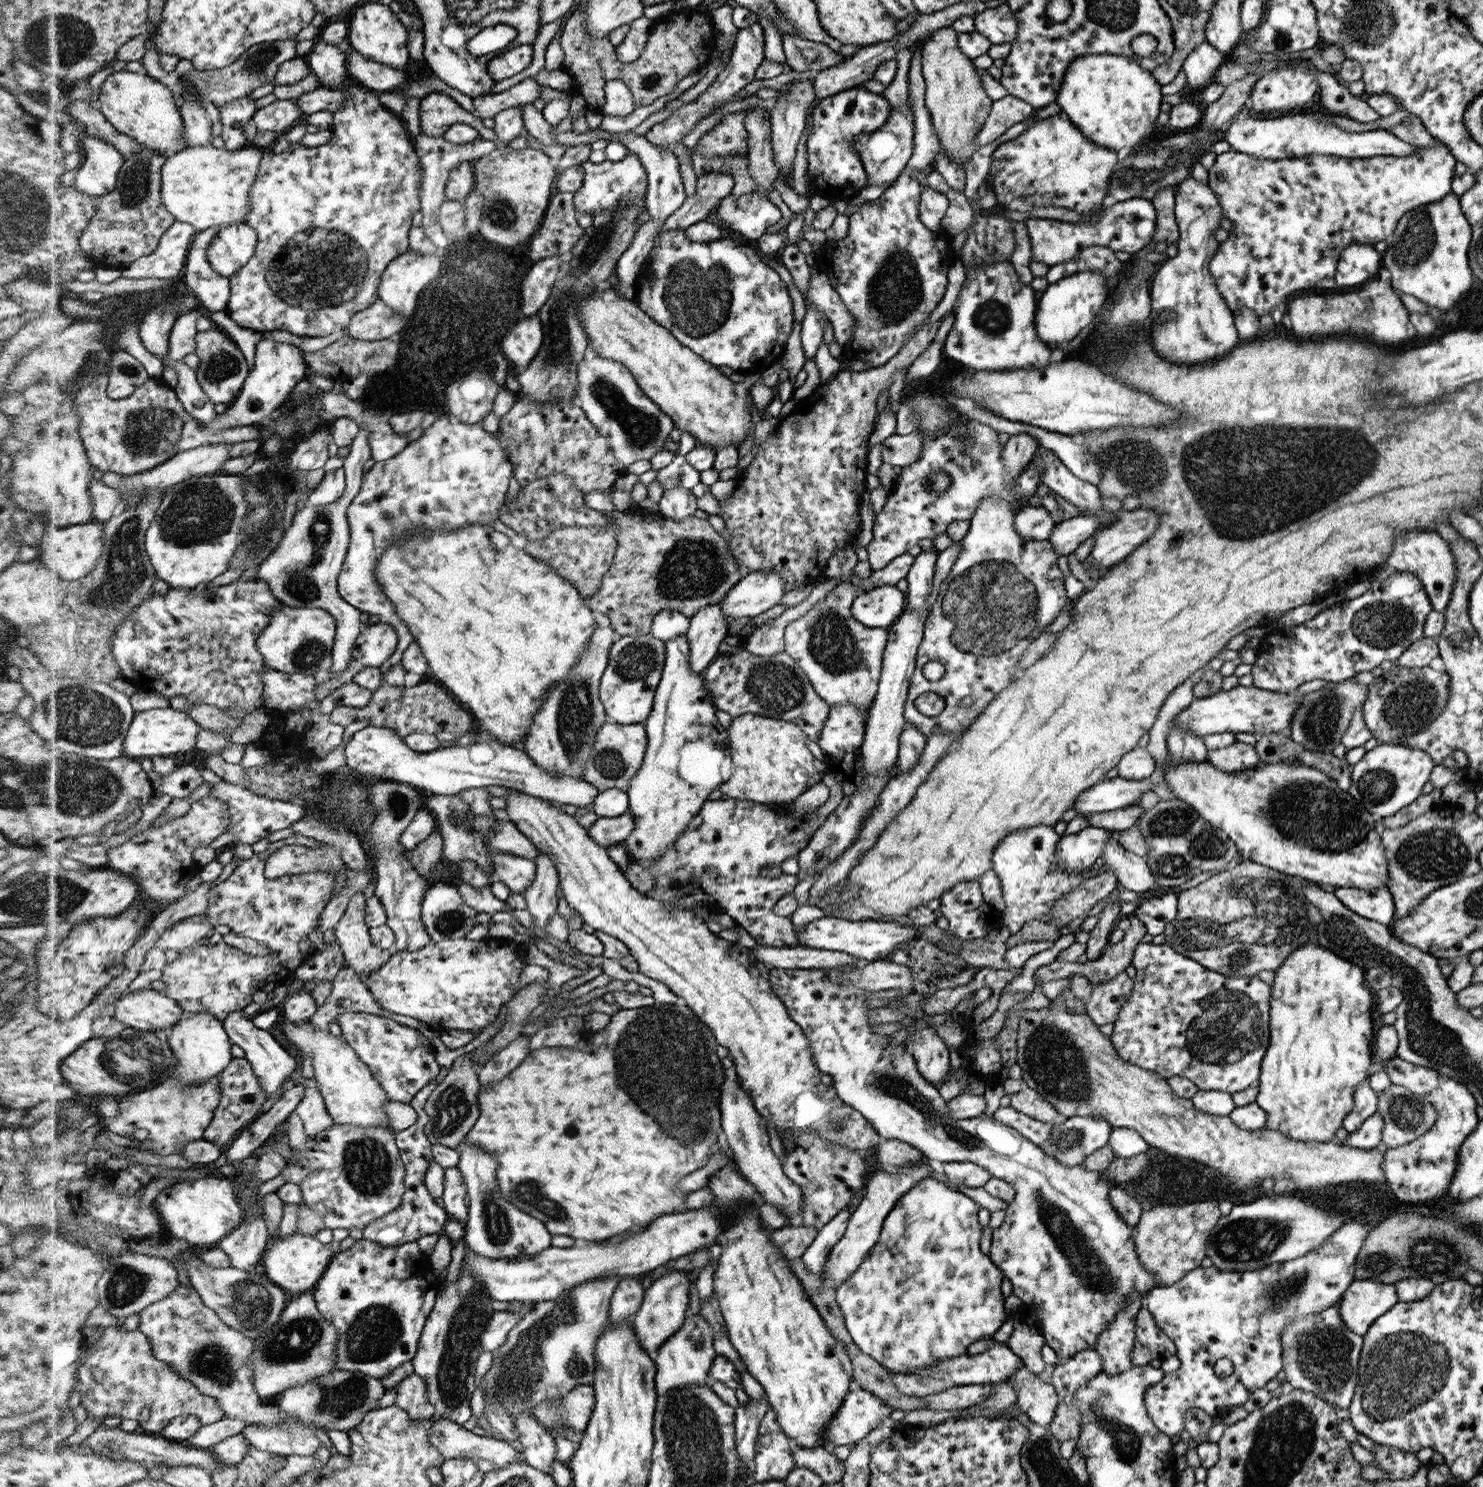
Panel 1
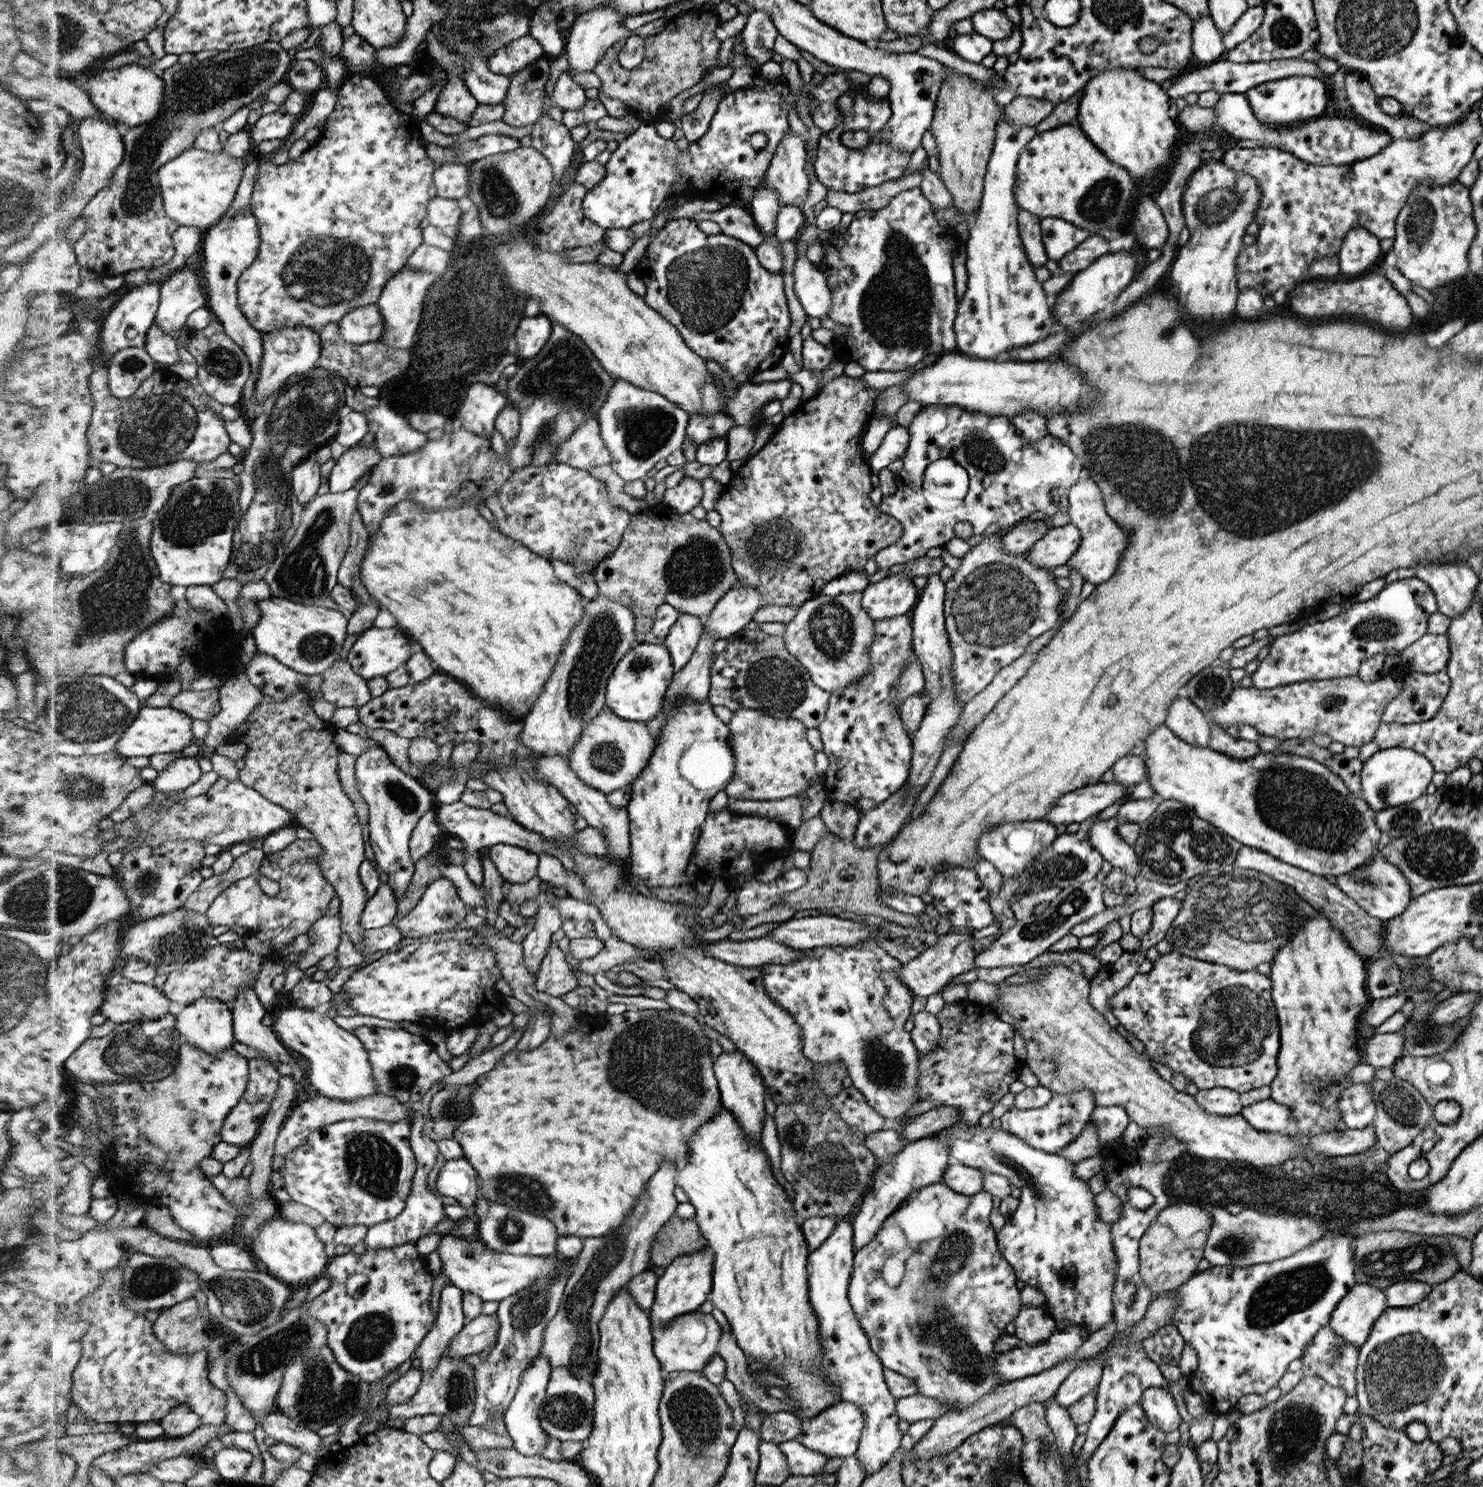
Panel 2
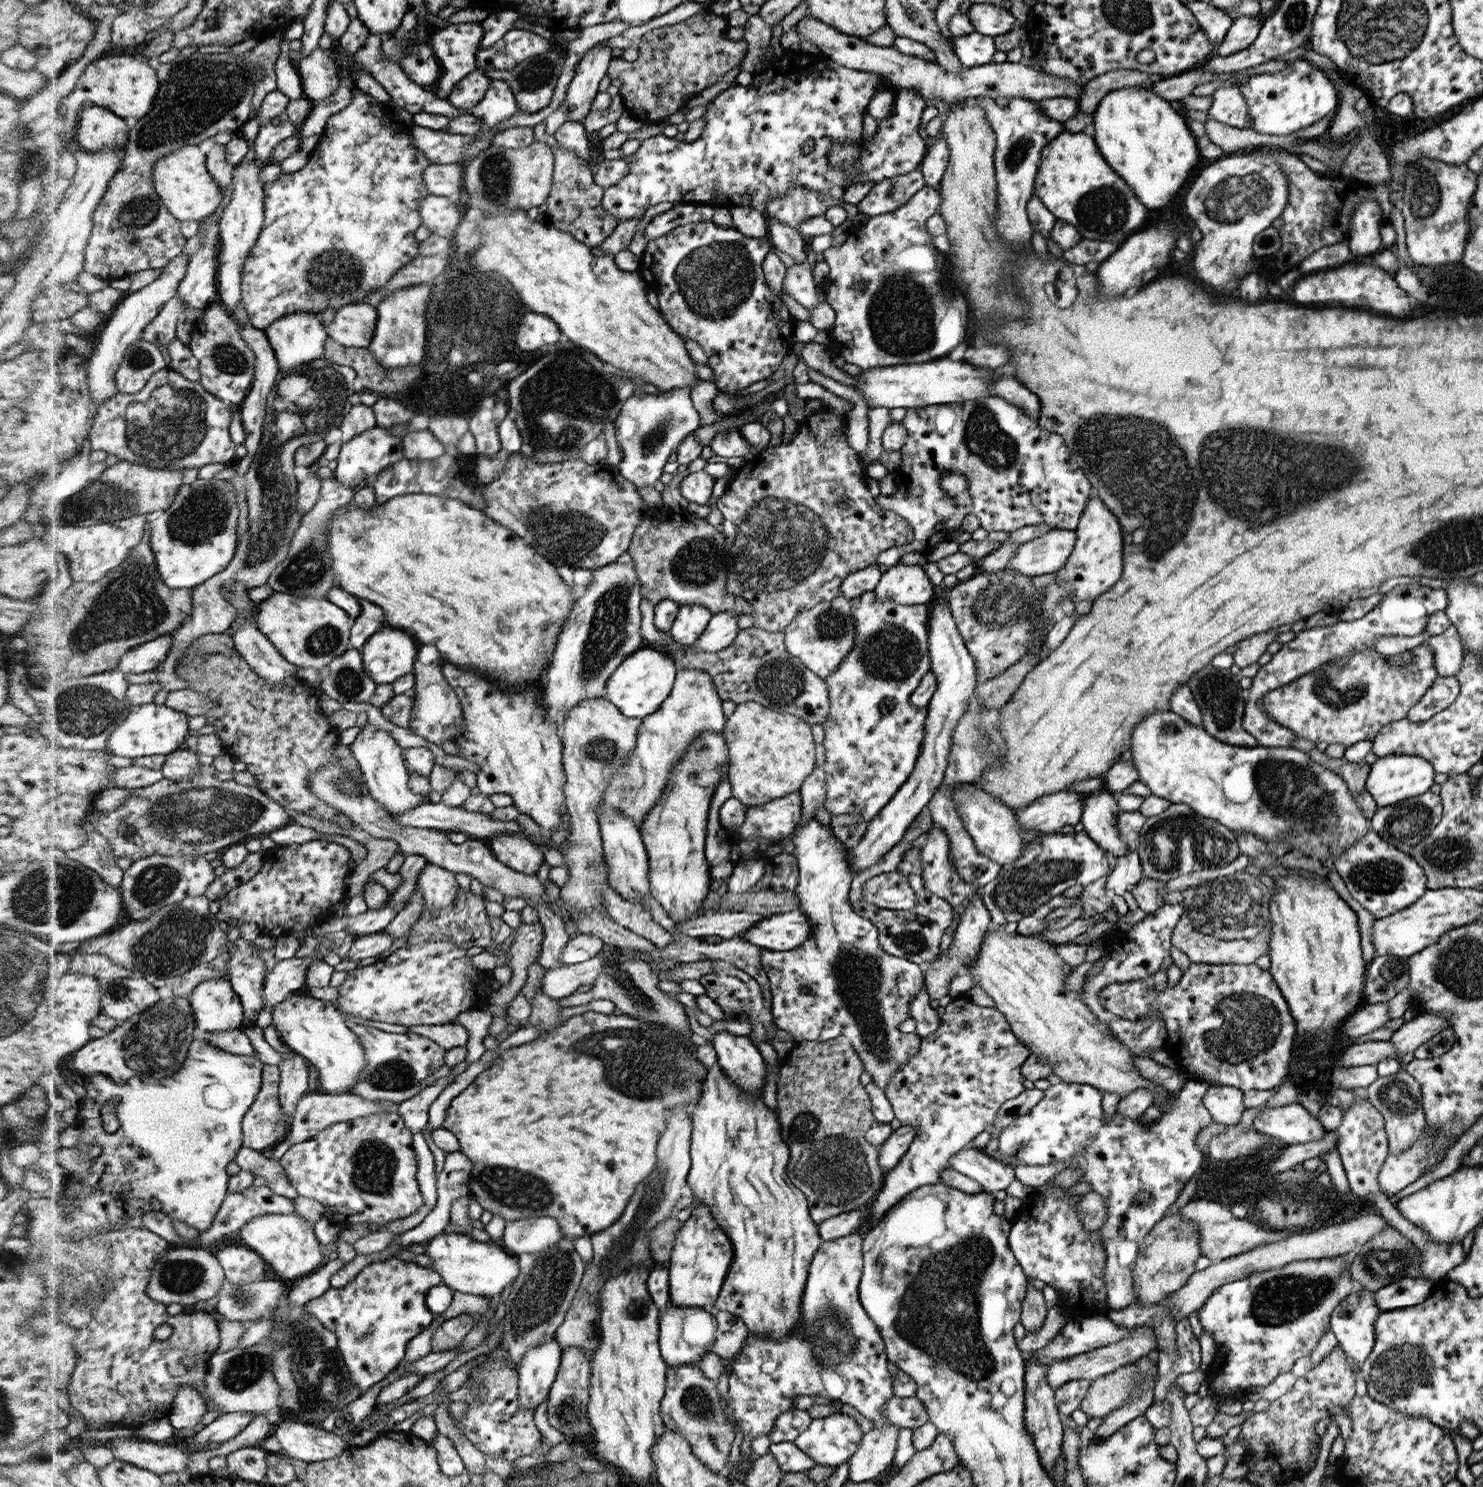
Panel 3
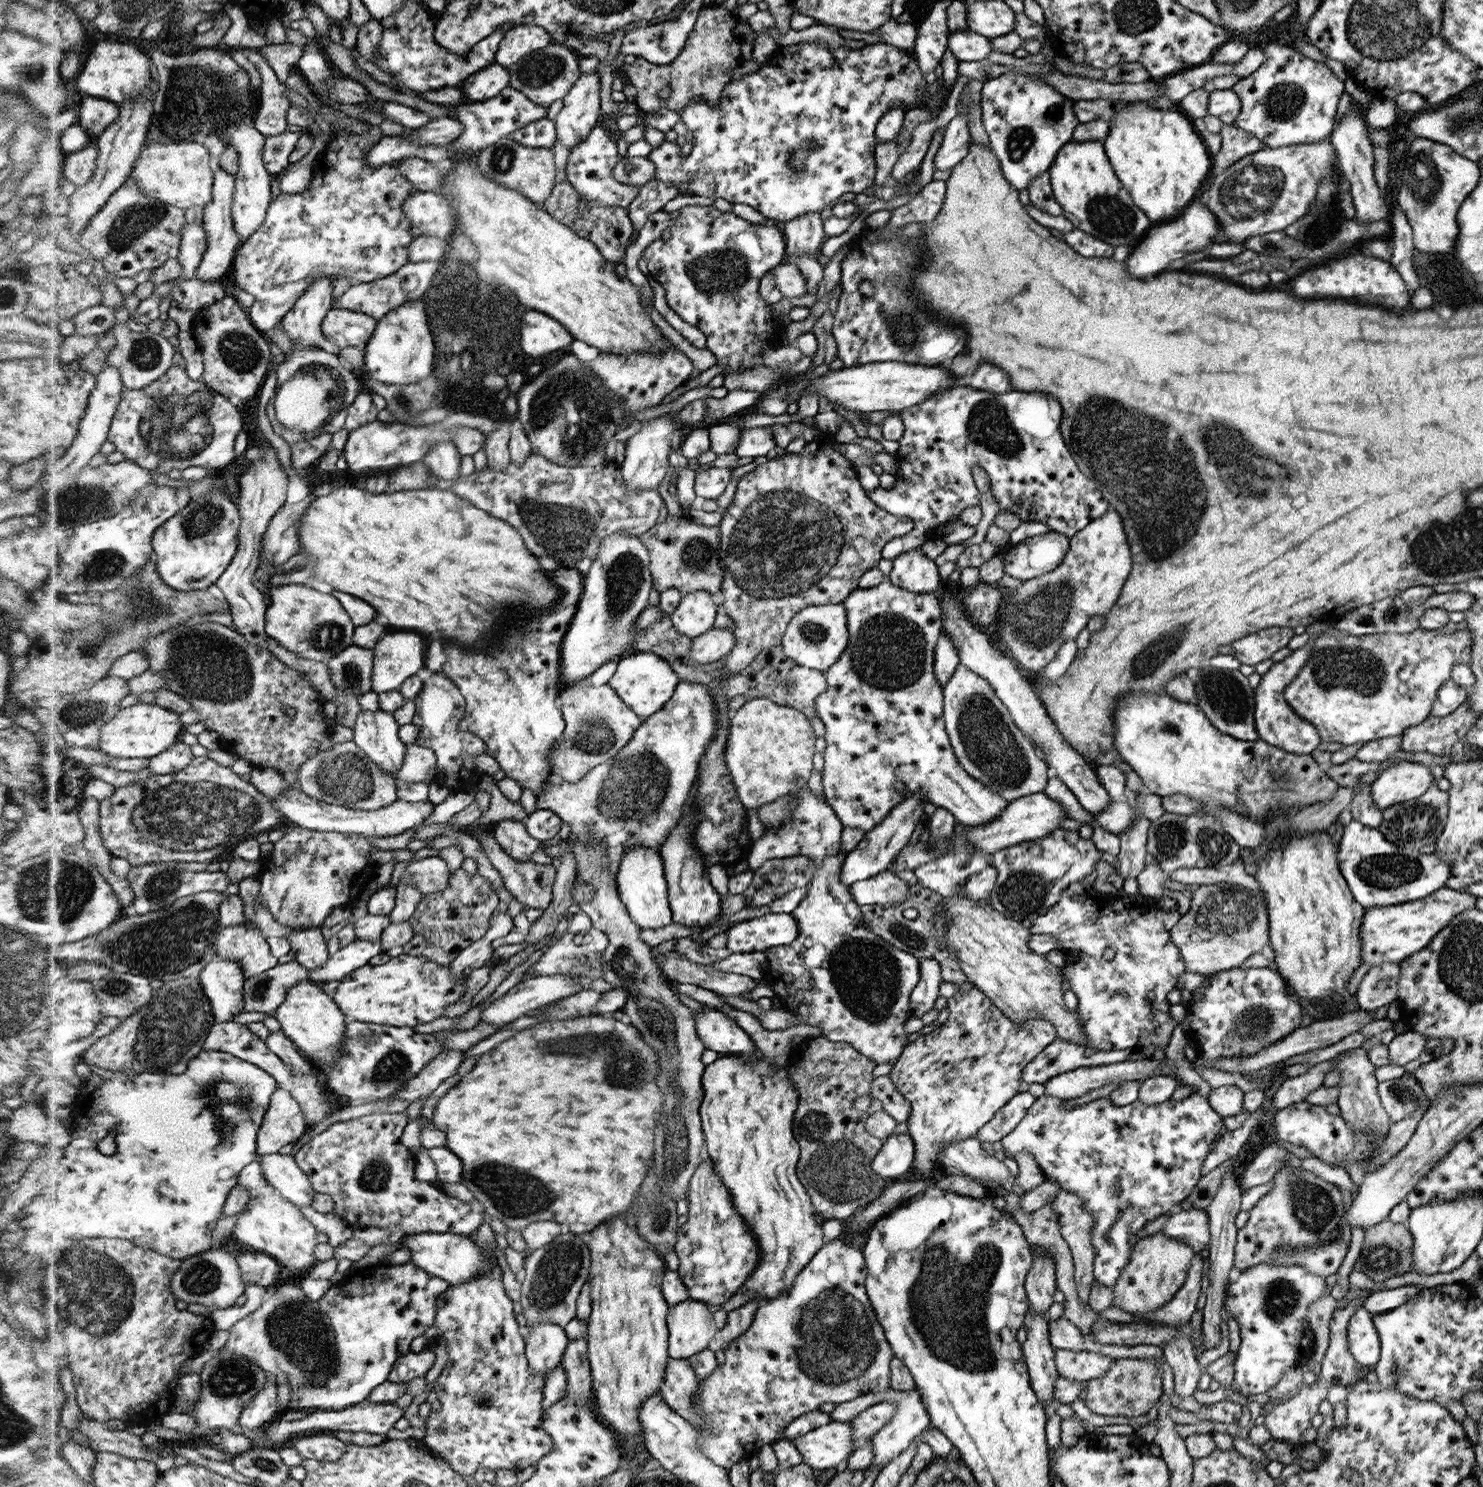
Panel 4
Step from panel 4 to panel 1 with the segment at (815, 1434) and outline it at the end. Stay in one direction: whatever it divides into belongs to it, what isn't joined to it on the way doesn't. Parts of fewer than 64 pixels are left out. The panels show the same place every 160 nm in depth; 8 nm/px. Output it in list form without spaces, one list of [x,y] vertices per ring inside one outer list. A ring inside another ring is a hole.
[[[860,1389],[850,1391],[844,1399],[843,1407],[827,1425],[822,1447],[834,1449],[839,1446],[857,1444],[864,1439],[893,1409],[875,1393]]]

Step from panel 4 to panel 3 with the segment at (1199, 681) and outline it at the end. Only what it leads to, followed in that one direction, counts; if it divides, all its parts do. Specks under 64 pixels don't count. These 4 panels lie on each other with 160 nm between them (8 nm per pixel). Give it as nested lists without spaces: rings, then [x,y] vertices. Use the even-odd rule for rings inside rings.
[[[1213,665],[1204,667],[1196,672],[1186,683],[1192,691],[1202,715],[1202,727],[1214,737],[1218,737],[1224,744],[1232,746],[1254,748],[1259,745],[1258,740],[1242,729],[1244,722],[1247,693],[1240,687],[1241,675],[1233,674],[1230,669],[1218,669]]]

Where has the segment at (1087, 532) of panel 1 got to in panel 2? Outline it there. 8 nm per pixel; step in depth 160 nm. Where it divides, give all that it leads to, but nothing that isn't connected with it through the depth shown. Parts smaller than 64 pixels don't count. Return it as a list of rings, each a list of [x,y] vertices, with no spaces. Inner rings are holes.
[[[1064,524],[1058,528],[1051,526],[1049,532],[1024,555],[1037,567],[1054,570],[1067,564],[1078,550],[1081,540],[1081,532],[1074,524]]]

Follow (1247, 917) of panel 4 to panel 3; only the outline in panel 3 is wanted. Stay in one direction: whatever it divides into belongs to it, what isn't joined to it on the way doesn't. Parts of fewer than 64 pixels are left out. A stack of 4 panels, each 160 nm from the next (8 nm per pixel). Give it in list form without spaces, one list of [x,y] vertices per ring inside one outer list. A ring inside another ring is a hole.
[[[1253,870],[1189,887],[1181,892],[1187,911],[1172,932],[1172,945],[1194,964],[1255,964],[1260,957],[1269,955],[1269,901],[1273,891],[1274,880]]]

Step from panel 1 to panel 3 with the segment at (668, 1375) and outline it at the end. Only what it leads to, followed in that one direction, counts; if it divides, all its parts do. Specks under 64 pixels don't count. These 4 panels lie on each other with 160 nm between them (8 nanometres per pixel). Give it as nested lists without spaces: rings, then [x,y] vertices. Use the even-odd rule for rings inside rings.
[[[672,1306],[660,1320],[660,1349],[669,1366],[695,1365],[711,1351],[716,1340],[717,1318],[703,1307]]]

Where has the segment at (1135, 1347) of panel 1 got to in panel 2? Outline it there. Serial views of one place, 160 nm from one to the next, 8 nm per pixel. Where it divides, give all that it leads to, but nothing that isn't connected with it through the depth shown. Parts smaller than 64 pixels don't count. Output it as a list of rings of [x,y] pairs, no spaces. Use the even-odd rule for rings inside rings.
[[[1174,1325],[1158,1328],[1152,1336],[1142,1342],[1148,1358],[1159,1364],[1173,1364],[1178,1366],[1185,1342]]]

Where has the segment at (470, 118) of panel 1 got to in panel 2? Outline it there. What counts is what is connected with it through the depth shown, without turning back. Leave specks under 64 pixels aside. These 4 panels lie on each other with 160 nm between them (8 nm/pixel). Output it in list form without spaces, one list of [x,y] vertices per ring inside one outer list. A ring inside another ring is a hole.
[[[456,76],[448,78],[437,98],[433,113],[454,118],[461,123],[475,115],[476,108],[479,107],[479,102],[472,96],[470,88],[462,78]]]

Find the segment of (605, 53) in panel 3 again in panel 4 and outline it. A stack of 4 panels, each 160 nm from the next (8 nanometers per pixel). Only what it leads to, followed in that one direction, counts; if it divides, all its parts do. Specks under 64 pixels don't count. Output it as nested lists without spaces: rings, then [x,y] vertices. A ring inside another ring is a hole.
[[[597,71],[584,73],[564,96],[564,106],[558,114],[555,127],[557,138],[568,148],[582,142],[600,118],[601,79]]]

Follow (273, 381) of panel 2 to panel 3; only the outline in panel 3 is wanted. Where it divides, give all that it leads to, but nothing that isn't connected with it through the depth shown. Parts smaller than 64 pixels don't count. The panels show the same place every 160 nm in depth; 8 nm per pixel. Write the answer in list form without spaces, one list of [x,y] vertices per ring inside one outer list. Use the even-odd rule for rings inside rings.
[[[302,312],[277,320],[267,335],[277,352],[282,370],[295,370],[300,364],[313,364],[326,354],[328,333],[320,314]]]

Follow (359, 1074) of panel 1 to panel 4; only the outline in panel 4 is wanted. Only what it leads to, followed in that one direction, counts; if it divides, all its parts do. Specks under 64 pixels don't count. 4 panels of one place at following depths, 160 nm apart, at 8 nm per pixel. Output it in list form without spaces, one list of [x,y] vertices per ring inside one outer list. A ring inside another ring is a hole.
[[[310,979],[290,988],[288,999],[274,1015],[281,1023],[283,1031],[296,1043],[297,1048],[308,1059],[320,1064],[334,1065],[343,1054],[343,1035],[347,1030],[344,1013],[330,996],[326,996]]]

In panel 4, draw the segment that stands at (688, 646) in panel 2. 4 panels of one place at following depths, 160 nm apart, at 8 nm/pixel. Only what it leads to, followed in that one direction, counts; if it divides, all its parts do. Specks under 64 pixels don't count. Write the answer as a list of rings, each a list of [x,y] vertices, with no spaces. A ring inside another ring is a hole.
[[[700,590],[684,595],[669,617],[680,633],[693,640],[711,630],[719,611],[718,597]]]

